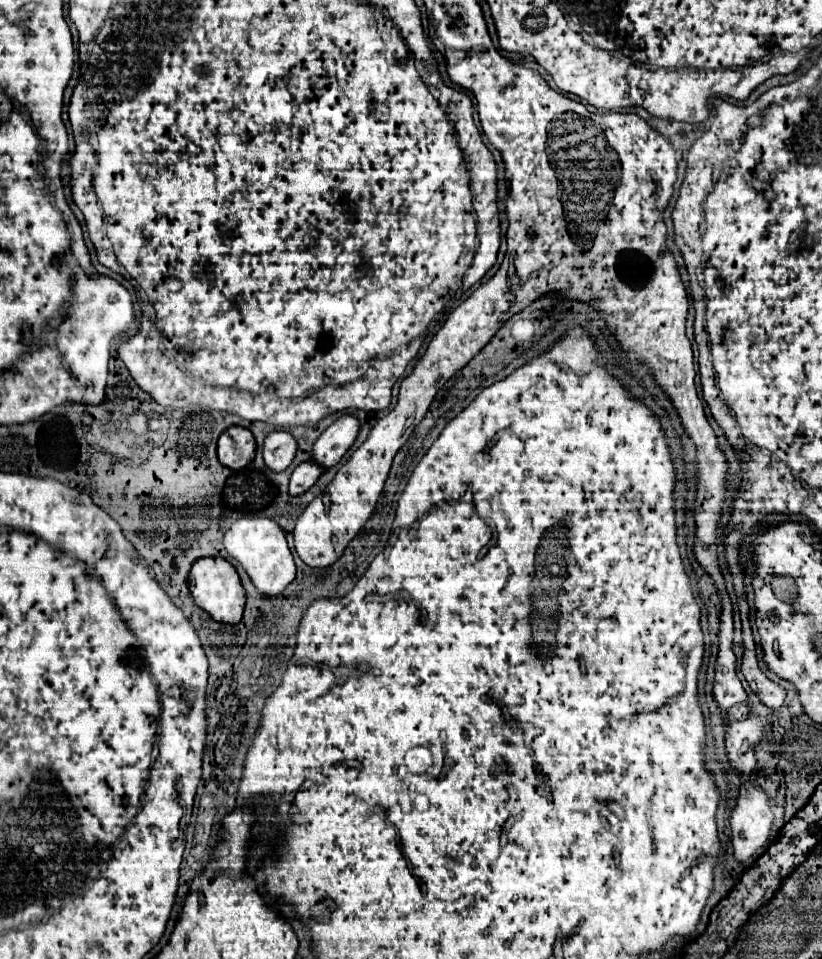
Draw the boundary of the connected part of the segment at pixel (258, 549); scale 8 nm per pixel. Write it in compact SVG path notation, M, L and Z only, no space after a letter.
M241 518L225 532L223 544L225 544L225 550L233 558L237 558L239 564L247 570L249 578L253 580L253 584L261 592L265 592L269 596L277 596L287 588L287 584L293 582L293 578L295 578L293 554L287 546L285 532L281 530L281 526L275 520L269 520L269 518Z

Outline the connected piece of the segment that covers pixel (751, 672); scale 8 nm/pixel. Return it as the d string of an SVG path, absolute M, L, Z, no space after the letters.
M741 608L739 614L741 614L741 622L743 622L743 648L745 648L743 660L741 660L741 672L751 686L751 692L755 692L767 708L779 708L785 700L785 690L779 684L771 682L759 670L757 656L755 656L755 642L753 642L749 618L747 618L747 608Z

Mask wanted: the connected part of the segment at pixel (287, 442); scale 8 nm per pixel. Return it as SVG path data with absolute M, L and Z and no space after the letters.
M275 430L265 438L263 460L275 472L285 470L293 462L295 452L297 452L297 440L285 430Z

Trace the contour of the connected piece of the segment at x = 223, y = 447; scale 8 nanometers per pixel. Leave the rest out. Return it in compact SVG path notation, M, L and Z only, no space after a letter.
M229 426L217 446L217 454L221 464L231 470L243 470L255 458L255 438L249 428L243 426Z

